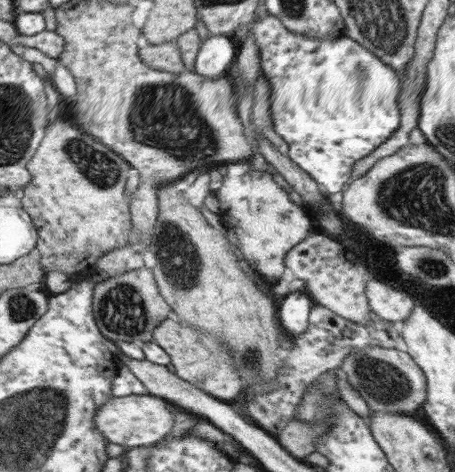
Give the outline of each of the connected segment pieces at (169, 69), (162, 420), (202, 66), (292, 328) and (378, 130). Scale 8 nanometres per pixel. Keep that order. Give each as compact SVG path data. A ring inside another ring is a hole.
M176 41L147 45L140 50L140 57L148 67L167 73L183 73L182 60Z
M148 393L120 397L111 396L97 411L94 421L97 430L111 444L119 444L126 449L146 447L157 444L157 441L165 440L165 436L172 432L174 422L176 422L176 410L171 402Z
M208 34L202 42L203 44L200 45L200 50L196 54L192 72L203 78L209 78L209 80L228 76L235 54L229 38Z
M288 291L287 295L279 299L280 324L282 329L291 333L293 337L300 337L309 328L309 311L313 301L306 292Z
M263 11L255 21L247 25L247 30L259 50L259 65L260 70L265 76L265 80L269 82L269 112L271 112L271 124L277 136L281 136L281 140L288 146L288 158L291 159L301 170L304 170L311 180L314 180L321 192L333 194L343 190L345 185L349 182L349 174L351 174L351 166L353 162L357 162L363 156L367 156L379 144L383 144L393 131L399 126L400 108L399 108L399 94L401 92L401 80L397 73L393 71L385 63L380 62L380 58L368 51L360 43L353 39L347 38L344 34L329 35L329 37L309 37L309 35L297 34L290 31L277 17L269 15Z

